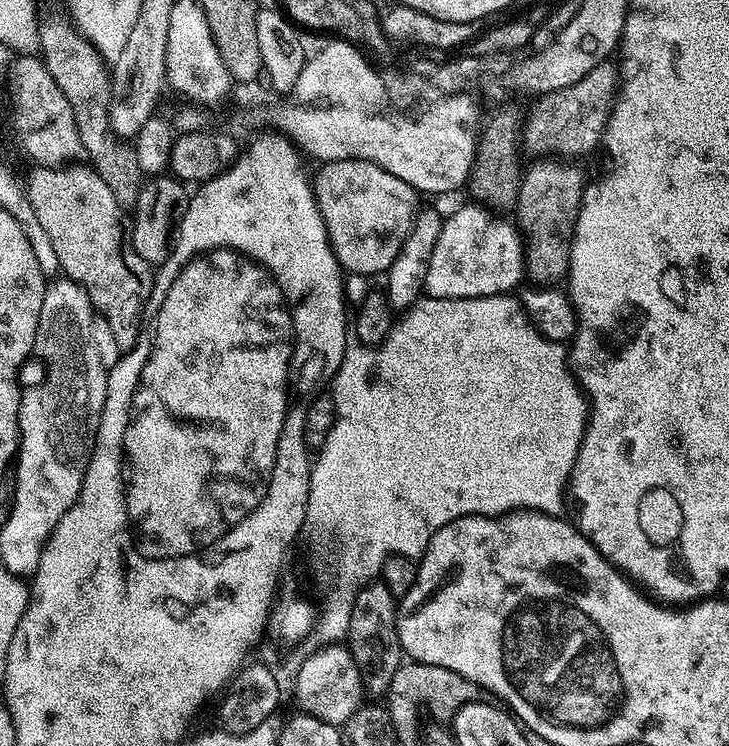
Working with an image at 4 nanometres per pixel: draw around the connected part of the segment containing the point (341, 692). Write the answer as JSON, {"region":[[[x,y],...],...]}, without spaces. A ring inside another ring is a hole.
{"region":[[[329,646],[313,653],[302,662],[302,668],[294,679],[296,700],[301,713],[318,718],[327,724],[343,726],[361,707],[362,683],[356,663],[344,646]]]}

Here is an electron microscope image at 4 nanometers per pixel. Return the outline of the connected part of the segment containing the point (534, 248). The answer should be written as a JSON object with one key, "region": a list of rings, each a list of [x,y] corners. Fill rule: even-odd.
{"region":[[[544,159],[548,160],[527,165],[514,210],[520,218],[526,276],[536,286],[548,286],[560,277],[567,277],[568,263],[572,260],[572,236],[586,187],[586,179],[578,169],[559,168],[555,159]]]}

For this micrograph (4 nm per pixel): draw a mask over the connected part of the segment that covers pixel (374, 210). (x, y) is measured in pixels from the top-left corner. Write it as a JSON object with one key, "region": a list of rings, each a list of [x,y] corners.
{"region":[[[329,160],[319,165],[320,173],[314,176],[314,195],[320,207],[320,216],[328,230],[328,240],[343,269],[357,272],[360,276],[372,276],[375,272],[387,273],[388,267],[398,258],[404,239],[412,229],[412,221],[418,213],[416,198],[418,192],[404,182],[394,178],[382,166],[371,164],[369,160]]]}

